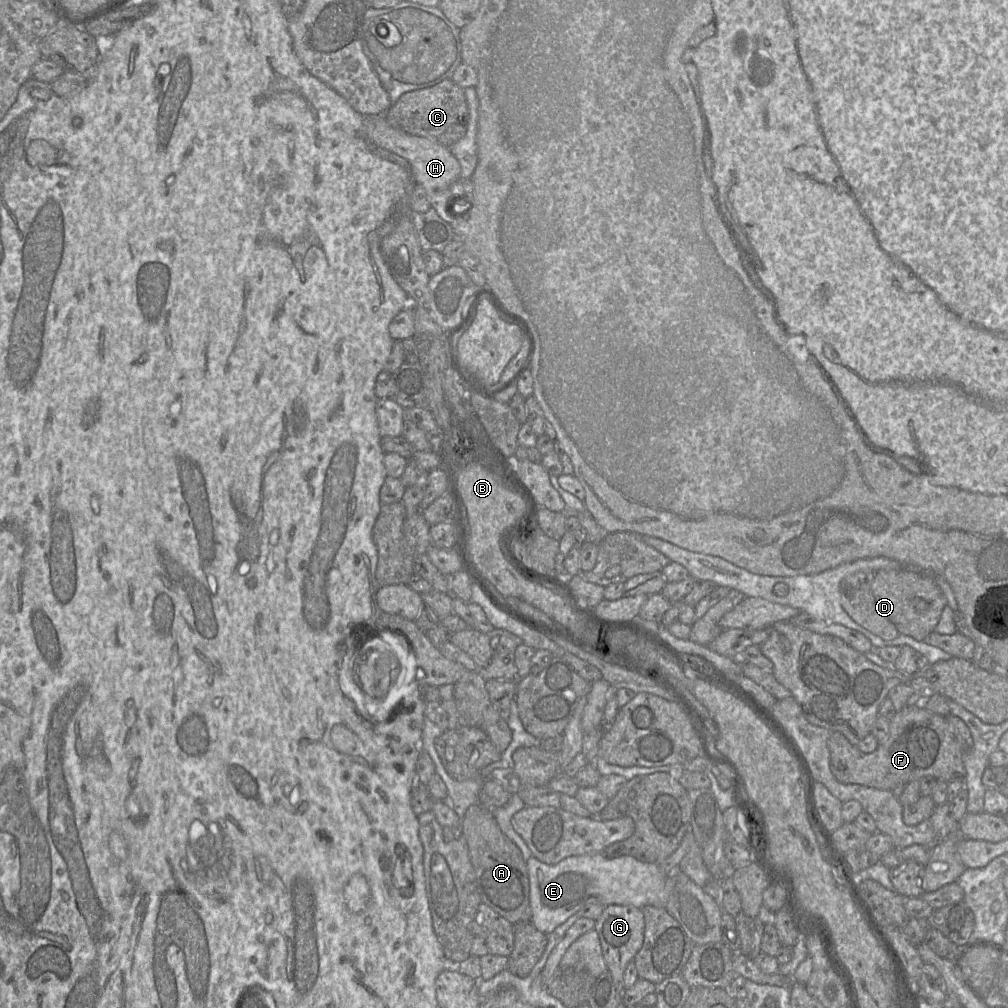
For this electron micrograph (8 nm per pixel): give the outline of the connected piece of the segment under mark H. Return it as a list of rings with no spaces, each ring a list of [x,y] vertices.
[[[365,116],[364,132],[377,147],[396,154],[410,164],[415,183],[421,185],[427,194],[431,207],[447,223],[454,220],[448,212],[449,200],[452,199],[450,186],[461,176],[460,163],[448,147],[435,140],[407,134],[392,127],[383,116]]]

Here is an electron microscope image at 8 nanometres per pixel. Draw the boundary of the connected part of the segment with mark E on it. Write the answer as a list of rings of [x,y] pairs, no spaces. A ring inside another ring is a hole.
[[[590,853],[570,856],[555,865],[548,865],[531,856],[527,860],[530,884],[531,922],[537,930],[549,934],[587,904],[622,905],[643,908],[651,905],[665,908],[668,898],[675,886],[675,877],[665,875],[658,864],[639,861],[632,856],[607,858],[602,853]]]

